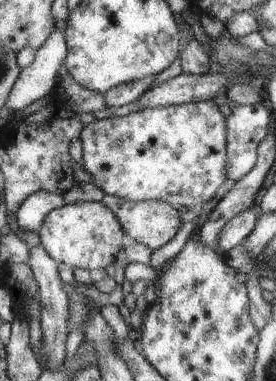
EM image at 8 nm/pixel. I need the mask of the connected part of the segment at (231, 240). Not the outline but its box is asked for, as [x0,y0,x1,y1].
[217,206,258,254]

